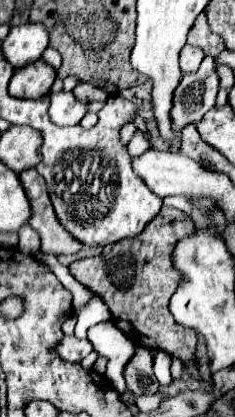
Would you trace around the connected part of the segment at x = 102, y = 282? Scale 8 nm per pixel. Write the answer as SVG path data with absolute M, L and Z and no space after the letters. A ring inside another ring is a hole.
M163 205L159 215L141 235L115 243L107 255L79 259L69 265L69 273L107 303L115 325L135 345L165 351L189 367L193 367L197 333L175 323L169 311L169 299L173 291L177 291L177 283L181 283L181 273L173 267L173 247L185 235L193 235L193 231L195 223L185 213Z

